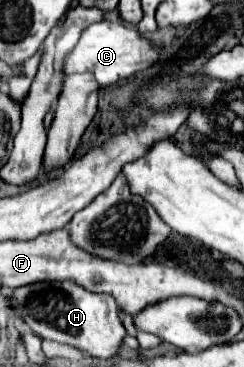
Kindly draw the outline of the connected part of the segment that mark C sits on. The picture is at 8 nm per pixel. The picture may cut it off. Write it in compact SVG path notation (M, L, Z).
M101 20L91 24L83 30L77 46L65 56L63 60L63 76L75 74L75 72L91 72L97 80L97 84L111 86L123 78L129 78L131 74L145 70L157 62L157 48L151 46L145 38L139 36L139 32L131 26Z

